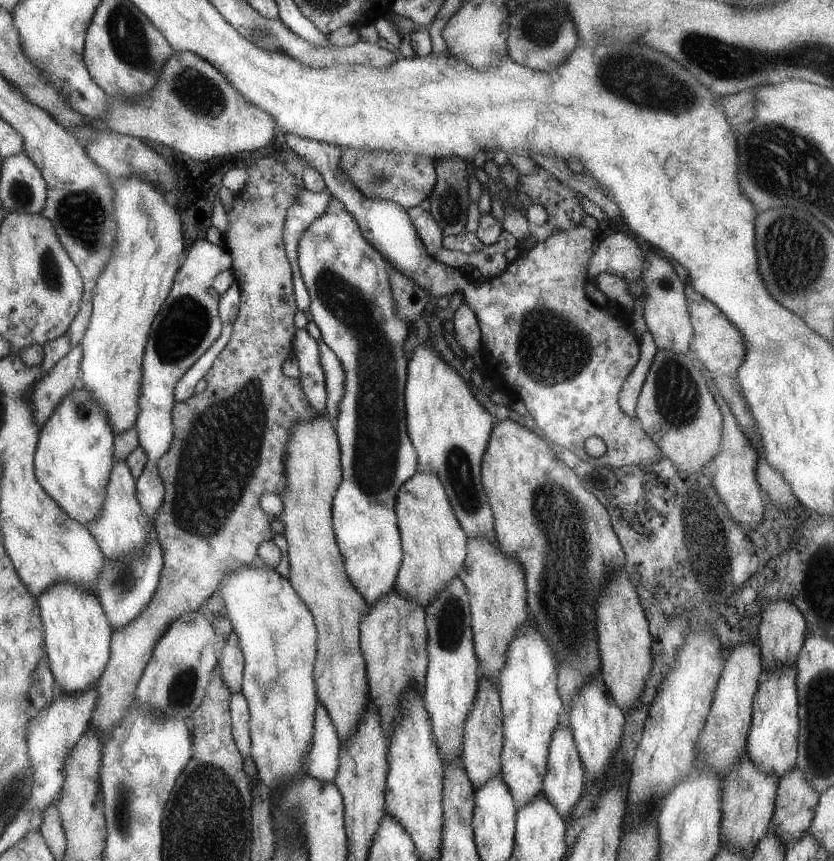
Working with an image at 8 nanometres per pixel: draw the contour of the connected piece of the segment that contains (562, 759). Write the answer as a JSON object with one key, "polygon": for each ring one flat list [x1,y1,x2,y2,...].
{"polygon":[[558,722,551,738,547,771,543,780,543,793,563,819,568,818,574,812,577,802,582,796,582,790,584,790,584,770,582,766,570,726,566,722]]}

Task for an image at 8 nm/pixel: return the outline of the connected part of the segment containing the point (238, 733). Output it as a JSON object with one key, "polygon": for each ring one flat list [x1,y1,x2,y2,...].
{"polygon":[[240,693,231,695,231,729,236,748,244,758,251,757,251,726,249,706,245,696]]}

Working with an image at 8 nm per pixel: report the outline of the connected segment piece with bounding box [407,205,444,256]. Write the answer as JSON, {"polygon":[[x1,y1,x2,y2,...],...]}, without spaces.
{"polygon":[[426,205,410,207,407,213,430,256,435,256,435,252,438,252,438,249,443,246,444,234,442,229,436,224,436,220,434,220]]}

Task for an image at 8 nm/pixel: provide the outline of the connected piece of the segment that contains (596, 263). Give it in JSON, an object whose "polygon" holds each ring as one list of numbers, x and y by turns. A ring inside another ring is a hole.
{"polygon":[[622,232,609,235,599,242,587,262,588,280,596,280,600,273,612,273,634,281,645,267,645,254,629,235]]}

